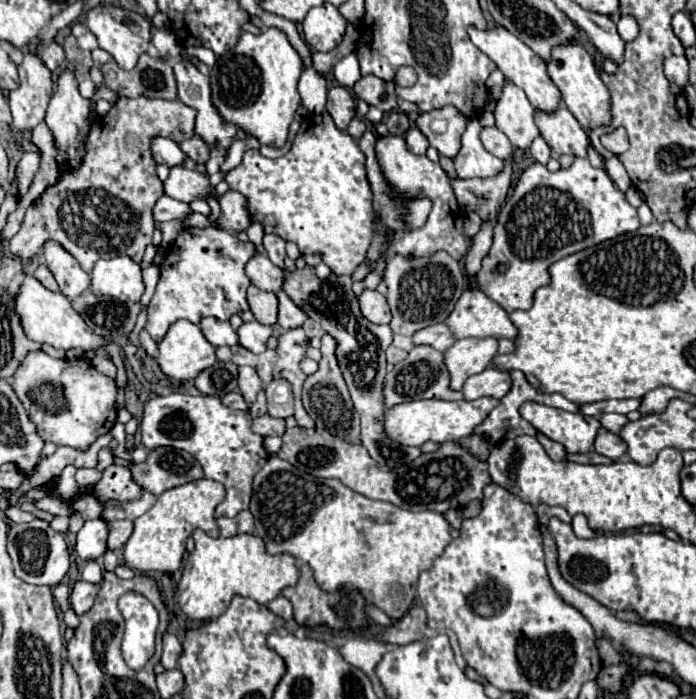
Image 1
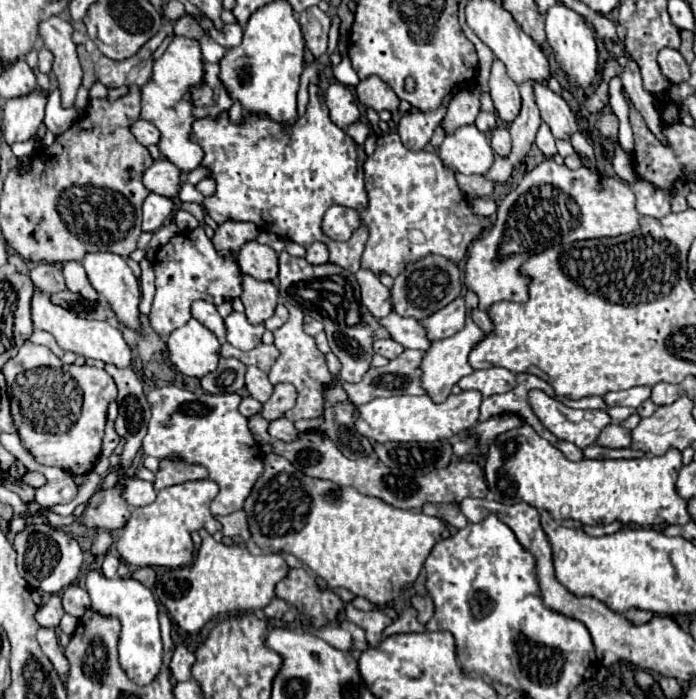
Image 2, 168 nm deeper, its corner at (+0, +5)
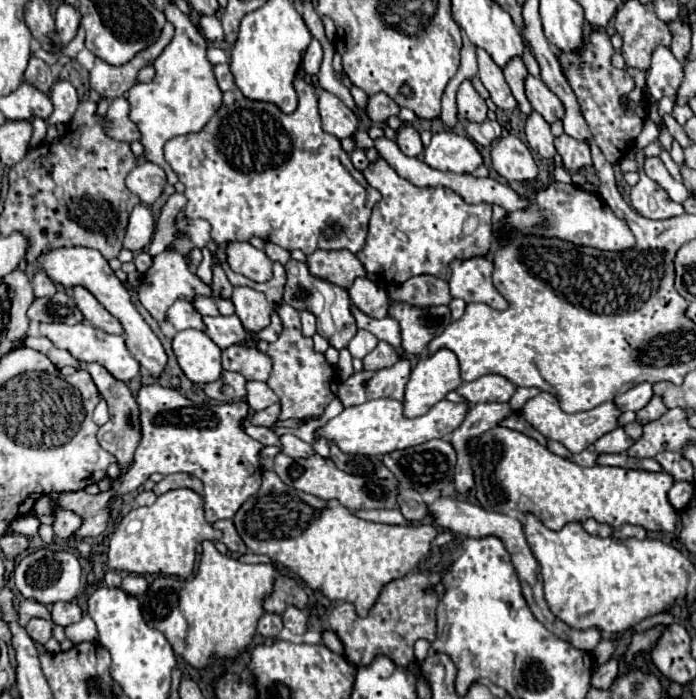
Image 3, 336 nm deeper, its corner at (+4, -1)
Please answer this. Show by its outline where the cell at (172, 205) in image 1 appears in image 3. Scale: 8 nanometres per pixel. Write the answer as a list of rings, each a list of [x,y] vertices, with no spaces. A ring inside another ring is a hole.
[[[139,203],[131,215],[129,215],[129,225],[125,231],[125,239],[123,239],[123,247],[137,253],[139,249],[145,249],[151,243],[155,231],[155,219],[153,213],[147,205]]]

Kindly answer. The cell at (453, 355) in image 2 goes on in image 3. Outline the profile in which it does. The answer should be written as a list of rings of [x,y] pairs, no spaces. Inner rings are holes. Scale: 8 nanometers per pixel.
[[[441,349],[433,357],[421,357],[405,387],[403,415],[413,419],[427,413],[431,405],[445,399],[445,395],[461,383],[459,361],[449,349]]]

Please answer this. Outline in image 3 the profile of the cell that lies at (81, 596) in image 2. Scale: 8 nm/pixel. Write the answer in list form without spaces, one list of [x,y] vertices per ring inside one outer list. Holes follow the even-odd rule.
[[[75,601],[55,603],[51,609],[51,621],[55,625],[61,625],[61,627],[69,627],[69,625],[77,623],[81,617],[83,617],[83,613]]]

